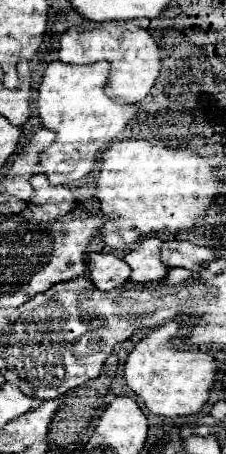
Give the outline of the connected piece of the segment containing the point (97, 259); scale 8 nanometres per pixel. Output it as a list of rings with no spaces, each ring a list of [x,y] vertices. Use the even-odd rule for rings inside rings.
[[[92,252],[92,254],[88,254],[86,264],[88,264],[90,282],[102,292],[110,292],[110,290],[122,286],[124,282],[128,282],[130,268],[122,258],[118,258],[114,254]]]

